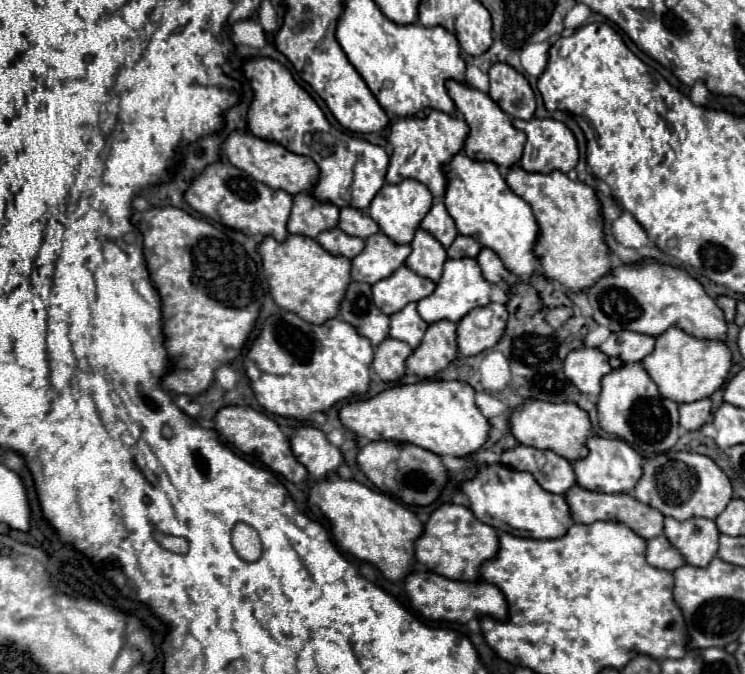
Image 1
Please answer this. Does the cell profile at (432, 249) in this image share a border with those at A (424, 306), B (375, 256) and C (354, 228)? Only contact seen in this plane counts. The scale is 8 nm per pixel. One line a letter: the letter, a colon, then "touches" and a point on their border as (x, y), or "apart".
A: touches (442, 270)
B: touches (409, 253)
C: apart

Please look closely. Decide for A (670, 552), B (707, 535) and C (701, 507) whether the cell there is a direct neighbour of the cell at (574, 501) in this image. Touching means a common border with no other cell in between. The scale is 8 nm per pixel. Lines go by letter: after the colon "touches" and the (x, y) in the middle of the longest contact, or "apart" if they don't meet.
A: touches (654, 536)
B: touches (663, 525)
C: touches (647, 504)

